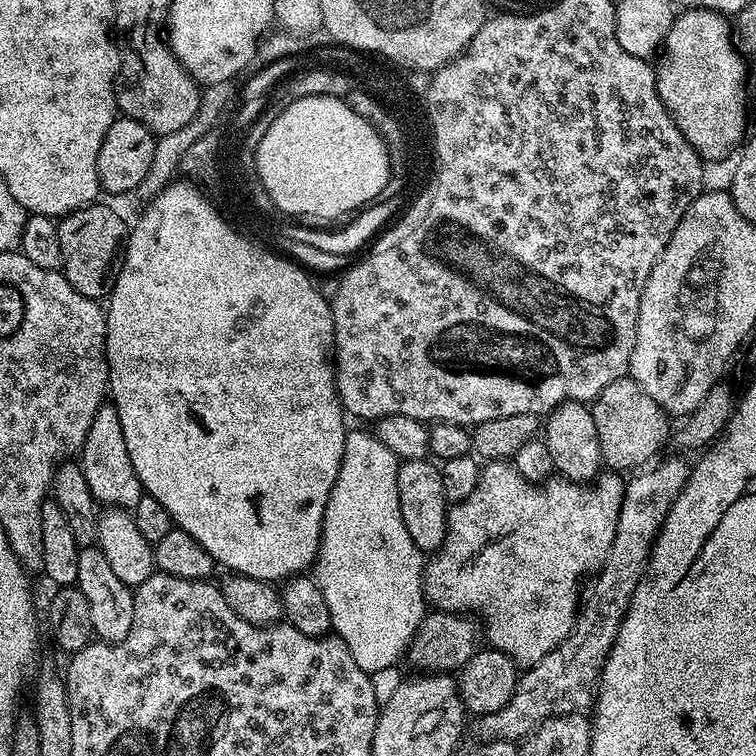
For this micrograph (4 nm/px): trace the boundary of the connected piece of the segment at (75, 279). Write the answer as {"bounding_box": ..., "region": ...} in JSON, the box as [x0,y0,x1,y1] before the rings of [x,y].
{"bounding_box":[57,202,130,302],"region":[[[93,202],[68,213],[57,223],[58,242],[62,242],[62,269],[64,277],[86,298],[97,302],[103,301],[112,292],[112,287],[116,281],[116,275],[120,273],[120,267],[124,264],[124,252],[128,249],[128,234],[130,231],[129,221],[124,221],[112,208],[107,208],[101,202]]]}

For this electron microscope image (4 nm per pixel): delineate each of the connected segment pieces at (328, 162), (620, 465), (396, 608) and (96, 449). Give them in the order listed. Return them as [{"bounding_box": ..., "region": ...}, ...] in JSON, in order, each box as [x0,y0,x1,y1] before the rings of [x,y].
[{"bounding_box":[254,96,394,220],"region":[[[311,96],[286,106],[286,110],[274,118],[262,142],[254,149],[254,157],[260,184],[277,211],[288,218],[317,216],[320,220],[347,217],[348,208],[363,209],[366,202],[373,199],[372,192],[378,191],[380,184],[389,183],[394,165],[390,150],[384,145],[378,130],[374,130],[366,118],[359,116],[347,99],[338,96]]]},{"bounding_box":[590,375,669,474],"region":[[[631,375],[610,382],[610,386],[606,386],[606,390],[602,390],[602,394],[591,401],[590,407],[594,414],[594,427],[598,429],[600,459],[607,467],[608,464],[612,467],[609,469],[613,473],[624,474],[627,468],[639,469],[647,465],[651,456],[661,455],[660,447],[667,440],[669,443],[668,413],[662,406],[658,406],[658,402],[654,402],[654,398],[646,395]]]},{"bounding_box":[314,431,426,673],"region":[[[349,431],[346,438],[346,446],[342,454],[342,466],[338,470],[338,478],[330,490],[330,498],[326,502],[324,511],[324,529],[320,531],[320,549],[316,555],[314,565],[314,579],[318,587],[322,590],[322,598],[326,598],[326,610],[330,610],[330,622],[332,632],[340,637],[354,657],[354,662],[366,673],[386,670],[397,667],[398,661],[405,655],[406,649],[411,644],[412,639],[420,628],[420,623],[424,621],[426,615],[426,601],[424,599],[424,569],[426,567],[425,553],[420,551],[418,546],[410,538],[410,530],[406,530],[406,522],[402,522],[402,506],[398,502],[398,470],[401,461],[398,457],[376,437],[375,431],[368,432]]]},{"bounding_box":[78,402,145,510],"region":[[[111,402],[103,404],[98,414],[94,414],[94,422],[90,422],[90,434],[86,434],[84,447],[78,452],[78,463],[86,474],[90,494],[101,505],[130,510],[138,502],[138,498],[145,495],[144,487],[140,485],[140,479],[134,470],[134,462],[130,462],[130,450],[126,450],[122,418],[118,418],[116,405]]]}]

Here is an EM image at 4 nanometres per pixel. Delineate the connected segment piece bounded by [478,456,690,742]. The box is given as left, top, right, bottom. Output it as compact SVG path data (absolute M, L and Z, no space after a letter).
M672 456L663 460L659 461L661 464L657 468L649 467L644 470L649 472L641 471L636 474L641 476L627 481L610 554L604 559L600 571L591 577L592 585L583 589L572 633L557 648L550 650L542 662L531 665L525 671L528 673L517 679L509 704L494 714L479 717L480 732L484 735L481 737L516 742L532 733L543 720L568 716L572 712L583 713L593 707L600 671L614 646L614 638L622 626L630 598L644 576L652 543L656 541L670 506L686 486L690 475L689 461L682 457Z

